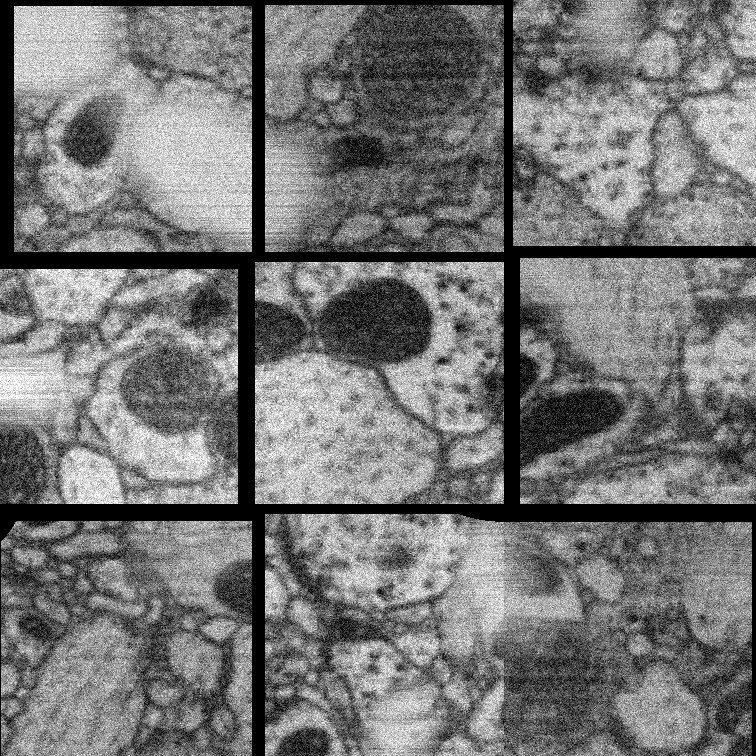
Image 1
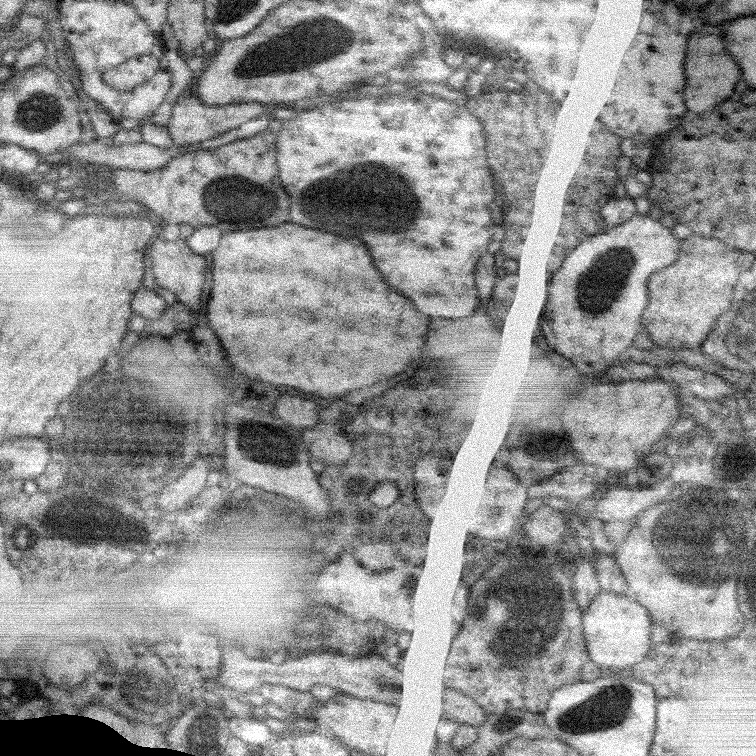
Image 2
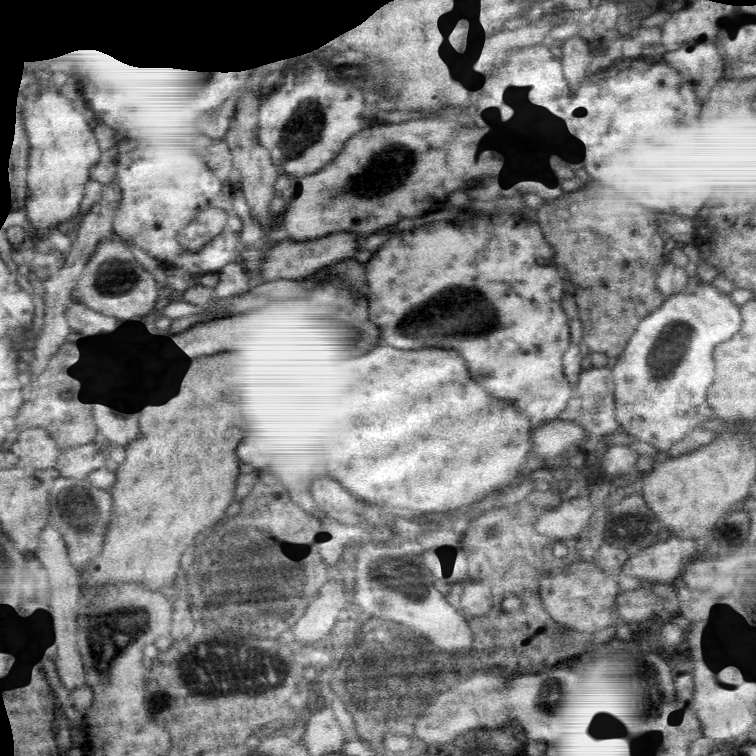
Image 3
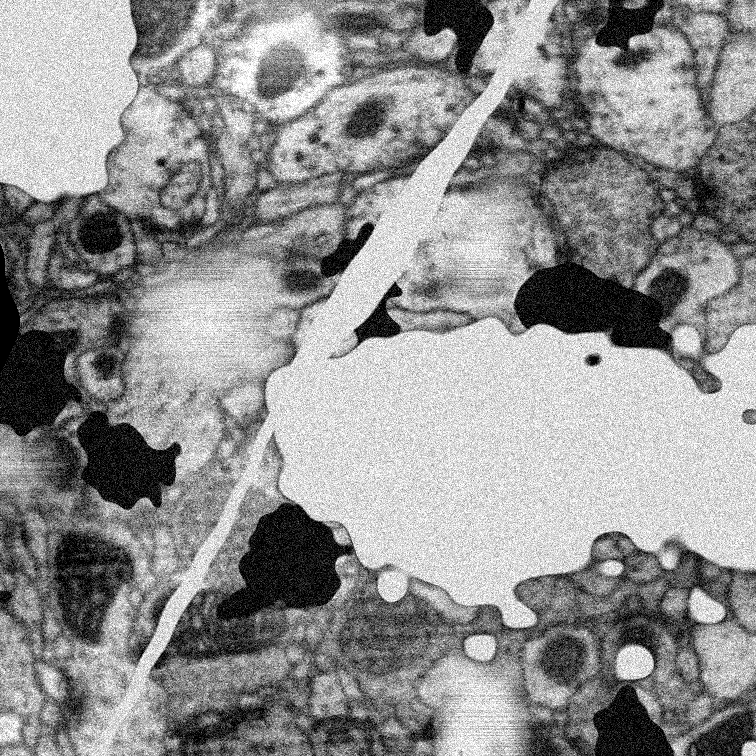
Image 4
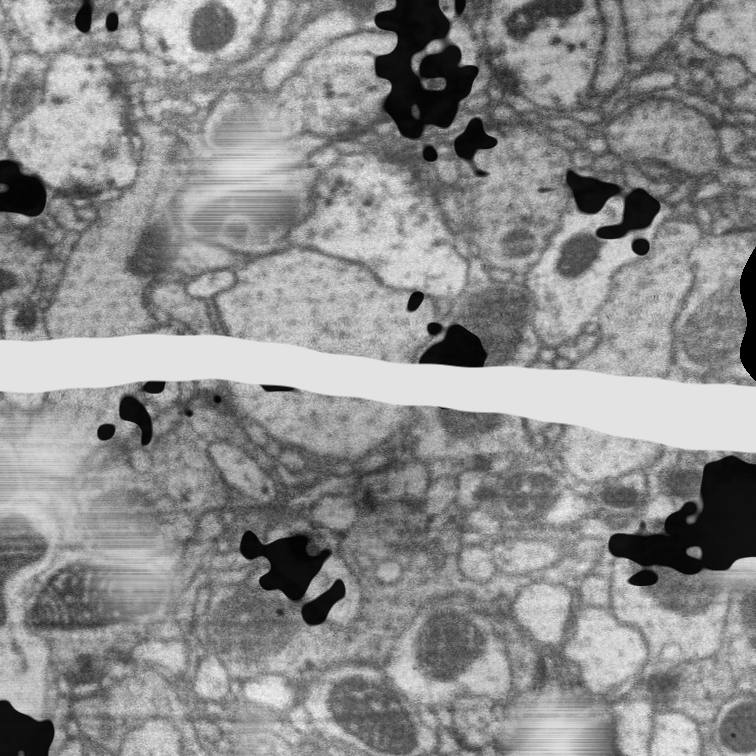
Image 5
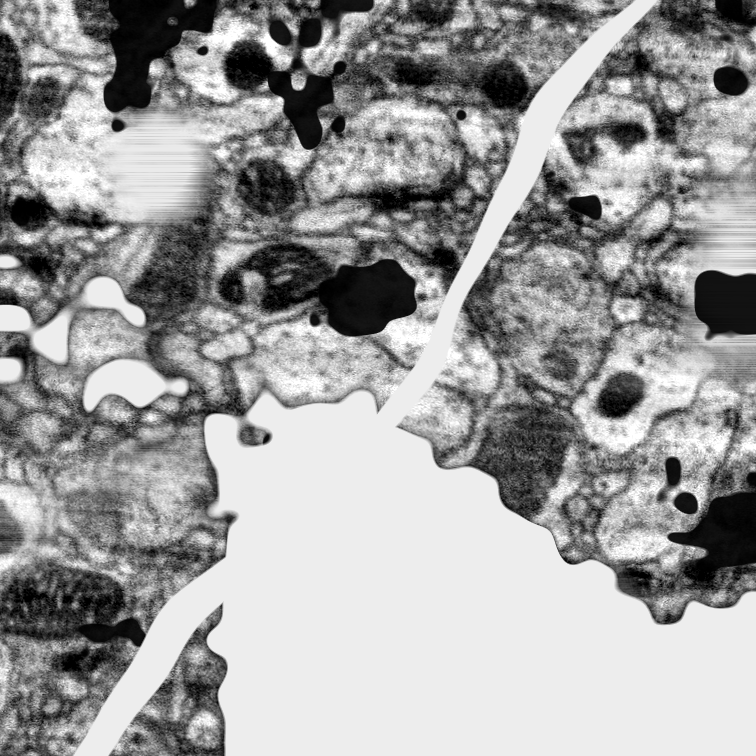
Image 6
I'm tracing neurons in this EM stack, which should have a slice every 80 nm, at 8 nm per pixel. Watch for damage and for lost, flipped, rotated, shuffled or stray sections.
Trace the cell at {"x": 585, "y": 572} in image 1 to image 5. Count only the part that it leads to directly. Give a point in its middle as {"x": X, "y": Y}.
{"x": 337, "y": 512}

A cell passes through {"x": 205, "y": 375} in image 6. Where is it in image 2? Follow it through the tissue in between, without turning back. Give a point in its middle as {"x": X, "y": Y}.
{"x": 174, "y": 266}

